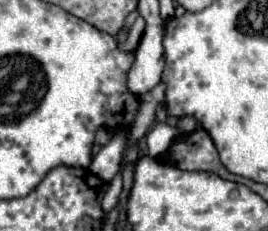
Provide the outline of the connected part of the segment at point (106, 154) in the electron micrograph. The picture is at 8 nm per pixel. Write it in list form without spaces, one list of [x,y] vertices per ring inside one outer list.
[[[116,134],[90,162],[90,172],[94,172],[98,178],[110,182],[116,172],[120,170],[120,162],[122,162],[122,152],[124,152],[124,144],[126,144],[126,136]]]

